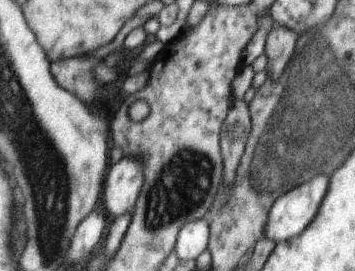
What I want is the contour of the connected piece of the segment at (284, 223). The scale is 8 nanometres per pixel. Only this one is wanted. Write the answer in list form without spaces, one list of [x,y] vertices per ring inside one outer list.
[[[314,175],[309,182],[303,182],[297,189],[277,198],[269,219],[265,222],[264,237],[273,244],[285,242],[297,236],[313,218],[327,186],[327,175]]]

